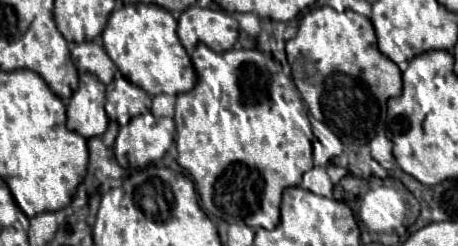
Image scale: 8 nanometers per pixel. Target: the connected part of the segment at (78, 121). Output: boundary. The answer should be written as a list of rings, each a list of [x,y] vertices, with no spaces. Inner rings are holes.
[[[93,74],[79,76],[79,88],[67,104],[67,128],[83,138],[101,136],[107,130],[105,86]]]

